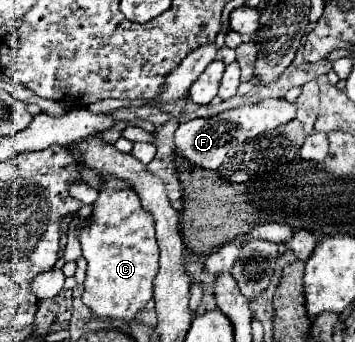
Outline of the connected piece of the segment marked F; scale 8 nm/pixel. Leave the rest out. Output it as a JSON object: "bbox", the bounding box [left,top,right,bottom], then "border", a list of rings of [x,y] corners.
{"bbox":[175,98,297,170],"border":[[[269,98],[269,100],[263,100],[255,106],[241,106],[241,108],[235,108],[235,110],[211,116],[211,118],[189,120],[189,122],[181,124],[175,132],[177,154],[187,158],[189,162],[201,166],[201,168],[217,170],[225,162],[225,156],[231,148],[235,148],[237,144],[241,144],[249,138],[259,136],[261,132],[275,130],[277,126],[287,124],[289,120],[295,118],[295,112],[297,112],[297,108],[295,108],[293,102],[287,102],[285,98],[281,98],[281,100]]]}

